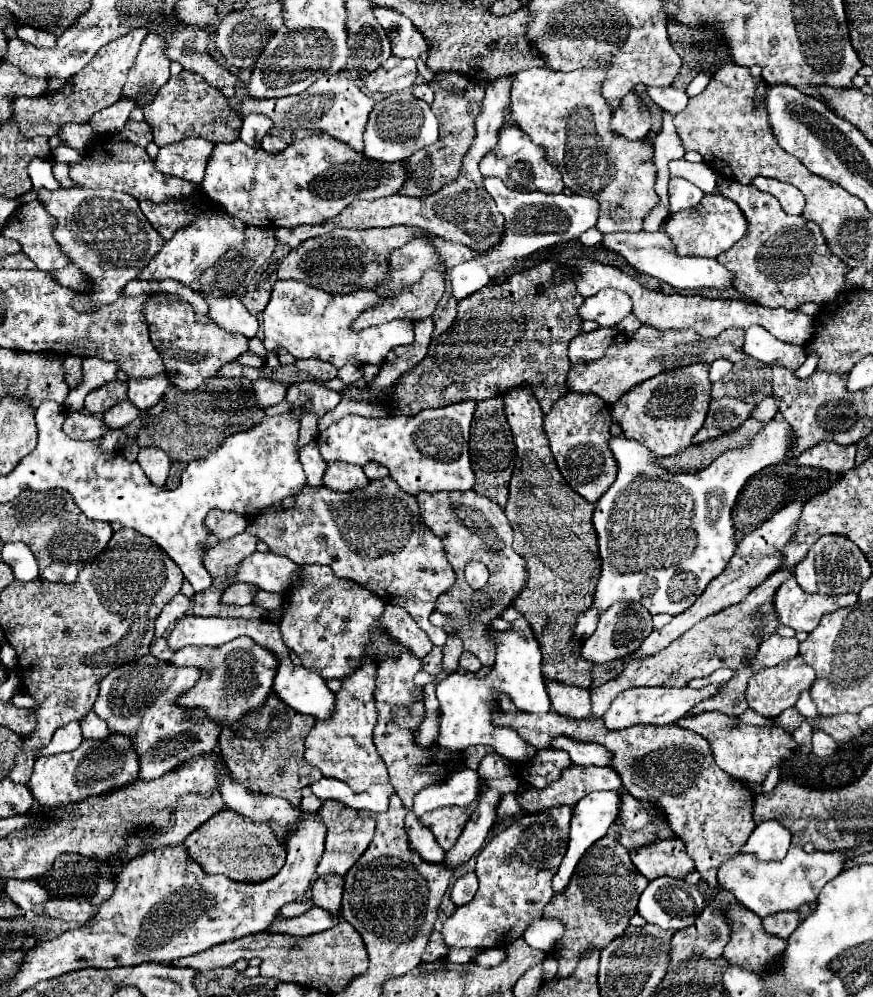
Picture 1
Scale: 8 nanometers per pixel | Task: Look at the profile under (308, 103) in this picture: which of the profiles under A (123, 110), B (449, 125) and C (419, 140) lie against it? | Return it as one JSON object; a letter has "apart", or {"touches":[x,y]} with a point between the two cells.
{"A":"apart","B":"apart","C":{"touches":[366,126]}}

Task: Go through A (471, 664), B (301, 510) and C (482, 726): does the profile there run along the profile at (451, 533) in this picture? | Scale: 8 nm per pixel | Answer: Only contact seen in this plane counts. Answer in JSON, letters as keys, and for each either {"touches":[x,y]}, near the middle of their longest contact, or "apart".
{"A":{"touches":[474,655]},"B":{"touches":[442,547]},"C":{"touches":[495,655]}}

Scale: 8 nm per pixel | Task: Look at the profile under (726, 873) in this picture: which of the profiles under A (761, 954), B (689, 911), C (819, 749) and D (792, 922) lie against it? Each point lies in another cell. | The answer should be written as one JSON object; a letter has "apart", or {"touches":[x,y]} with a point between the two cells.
{"A":{"touches":[749,909]},"B":"apart","C":"apart","D":{"touches":[779,911]}}

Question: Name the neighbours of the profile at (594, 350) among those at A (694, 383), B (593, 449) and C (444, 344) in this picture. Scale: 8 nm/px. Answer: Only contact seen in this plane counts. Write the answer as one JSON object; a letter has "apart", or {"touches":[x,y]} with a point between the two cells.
{"A":"apart","B":"apart","C":{"touches":[568,346]}}

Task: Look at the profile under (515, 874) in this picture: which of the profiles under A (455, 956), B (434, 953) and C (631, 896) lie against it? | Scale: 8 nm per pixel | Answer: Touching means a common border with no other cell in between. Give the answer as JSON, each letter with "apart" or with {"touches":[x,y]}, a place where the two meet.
{"A":{"touches":[467,946]},"B":{"touches":[443,939]},"C":{"touches":[546,904]}}

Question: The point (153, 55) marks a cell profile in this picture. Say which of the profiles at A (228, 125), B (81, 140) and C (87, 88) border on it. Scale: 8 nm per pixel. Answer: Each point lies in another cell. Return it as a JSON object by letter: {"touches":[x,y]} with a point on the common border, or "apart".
{"A":{"touches":[156,92]},"B":"apart","C":{"touches":[133,64]}}

